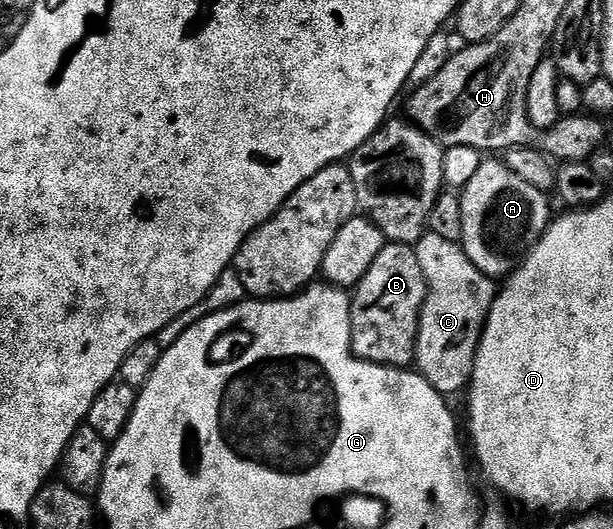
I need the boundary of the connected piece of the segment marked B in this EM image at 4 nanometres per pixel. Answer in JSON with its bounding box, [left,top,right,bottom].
[351,243,428,368]

